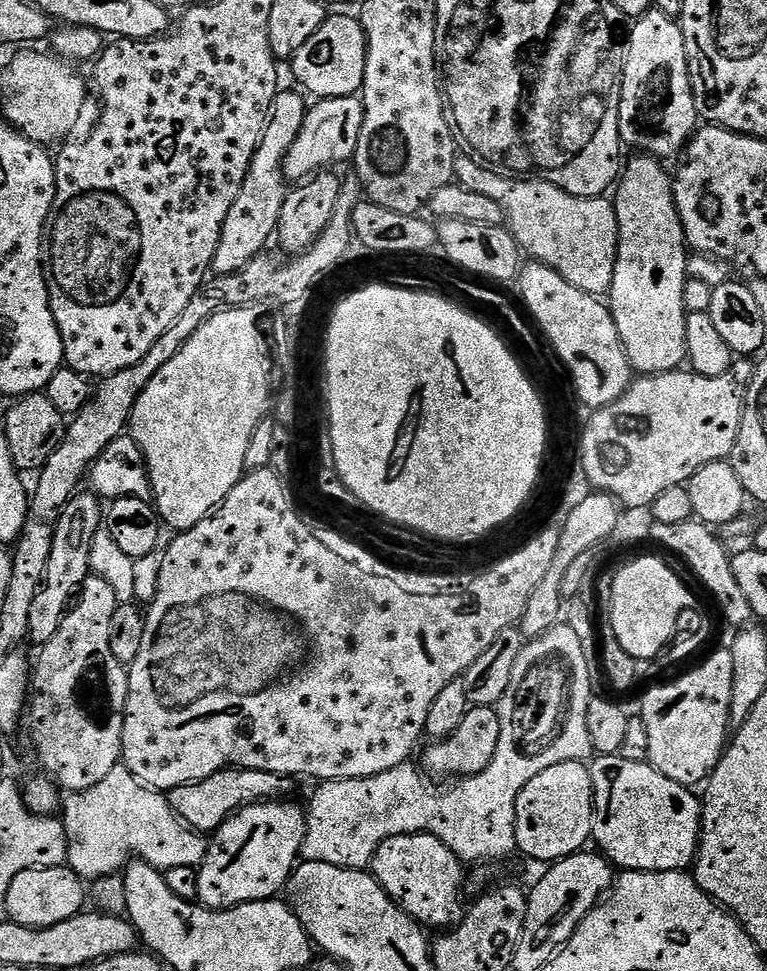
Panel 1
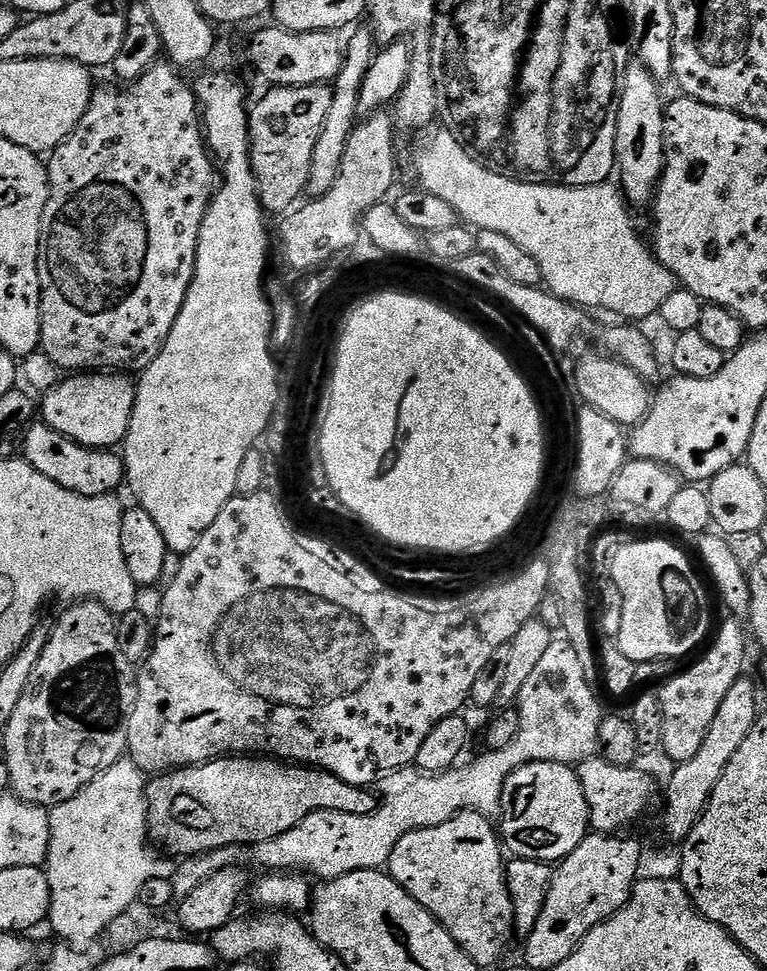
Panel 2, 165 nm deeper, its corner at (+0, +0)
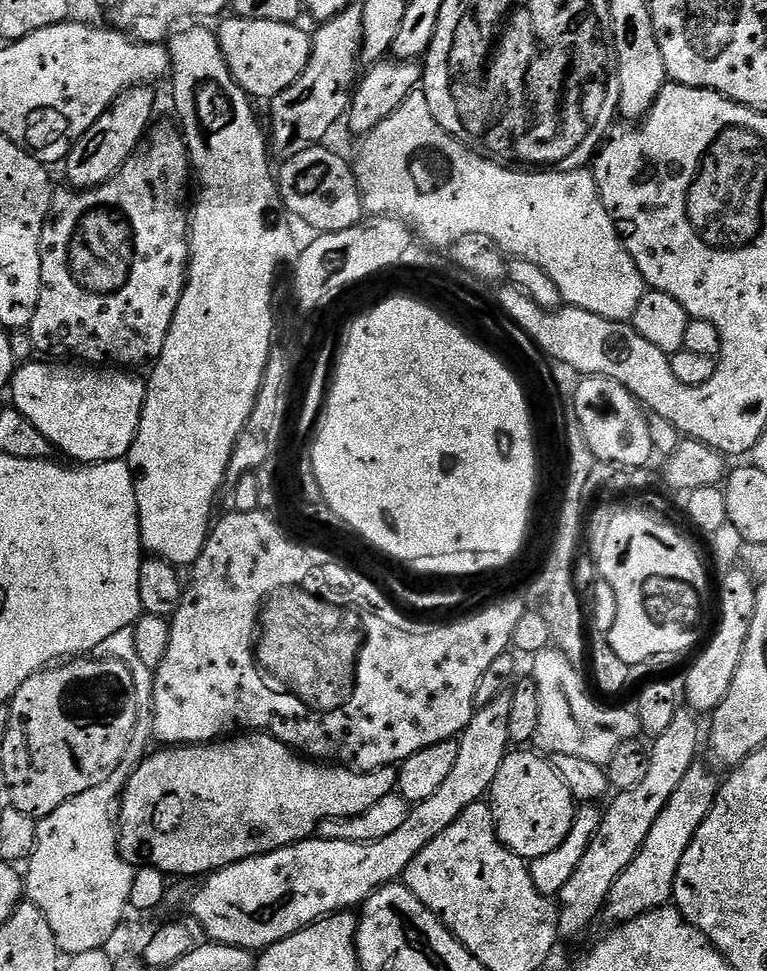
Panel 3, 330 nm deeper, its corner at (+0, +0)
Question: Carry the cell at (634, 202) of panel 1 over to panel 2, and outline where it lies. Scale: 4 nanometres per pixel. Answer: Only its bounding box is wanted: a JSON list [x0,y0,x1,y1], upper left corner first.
[616,62,665,205]

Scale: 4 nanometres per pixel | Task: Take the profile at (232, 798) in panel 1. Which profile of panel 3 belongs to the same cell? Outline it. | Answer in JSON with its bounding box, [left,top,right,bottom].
[118,734,398,878]

